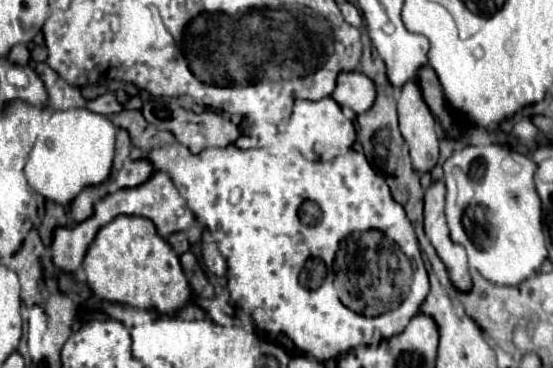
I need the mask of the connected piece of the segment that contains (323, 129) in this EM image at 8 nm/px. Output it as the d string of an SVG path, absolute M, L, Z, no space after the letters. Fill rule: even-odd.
M327 96L319 102L311 100L295 100L293 114L287 122L287 132L293 138L295 146L307 160L335 160L337 156L351 150L355 142L355 128L353 122L345 118L339 104Z

